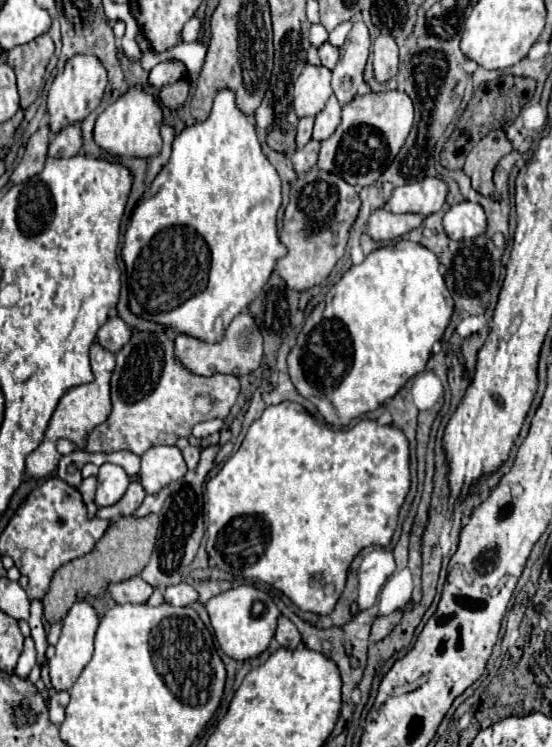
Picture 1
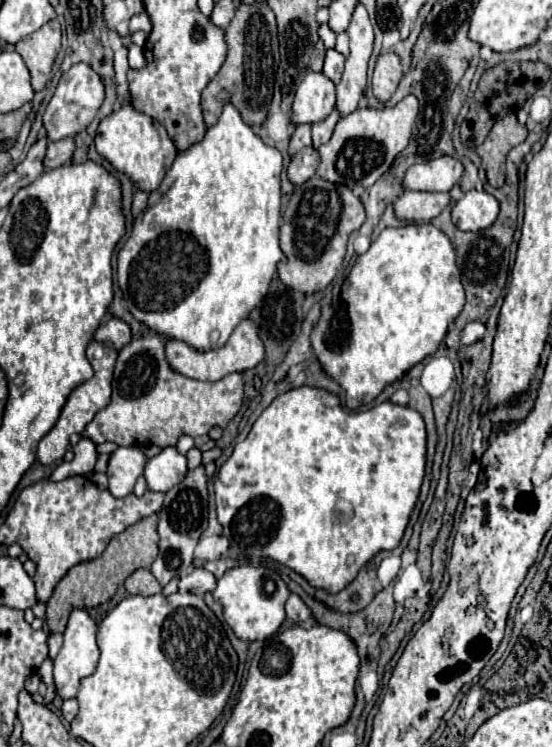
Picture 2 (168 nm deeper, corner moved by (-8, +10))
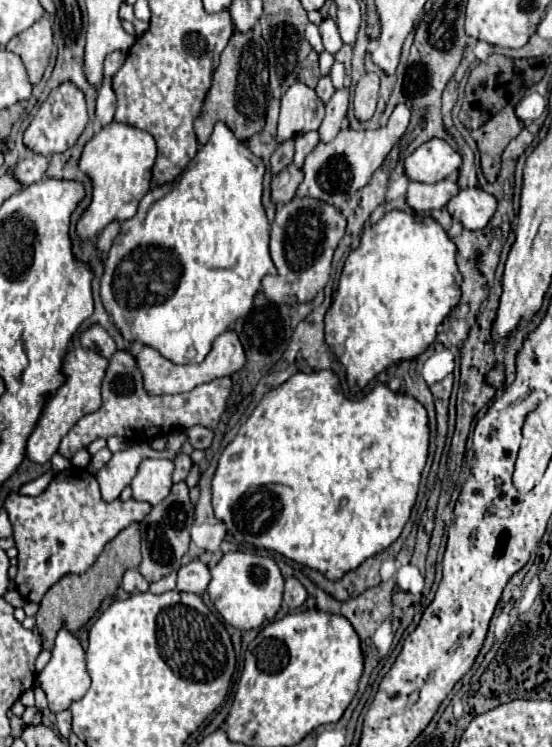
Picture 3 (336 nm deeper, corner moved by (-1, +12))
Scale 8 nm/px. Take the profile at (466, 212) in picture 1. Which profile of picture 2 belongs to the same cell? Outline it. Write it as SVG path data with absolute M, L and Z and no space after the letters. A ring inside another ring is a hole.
M469 190L465 196L453 206L453 224L459 230L479 232L489 228L499 214L499 202L495 196L483 190Z

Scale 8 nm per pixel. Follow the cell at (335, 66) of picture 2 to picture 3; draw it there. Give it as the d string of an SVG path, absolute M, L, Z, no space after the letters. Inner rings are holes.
M320 76L318 86L316 86L316 94L318 94L318 98L320 98L322 102L328 102L328 100L330 100L330 96L334 94L334 86L332 86L330 76Z

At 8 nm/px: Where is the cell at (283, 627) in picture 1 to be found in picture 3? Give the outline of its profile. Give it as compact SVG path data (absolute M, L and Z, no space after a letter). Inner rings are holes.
M286 578L286 588L284 588L284 602L290 610L300 608L306 602L306 590L296 578Z

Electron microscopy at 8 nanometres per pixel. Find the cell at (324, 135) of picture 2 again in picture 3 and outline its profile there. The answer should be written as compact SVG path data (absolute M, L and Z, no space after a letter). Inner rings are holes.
M316 130L312 132L302 132L296 136L296 154L294 154L294 164L302 166L304 158L308 152L312 152L312 148L320 142L320 136Z

